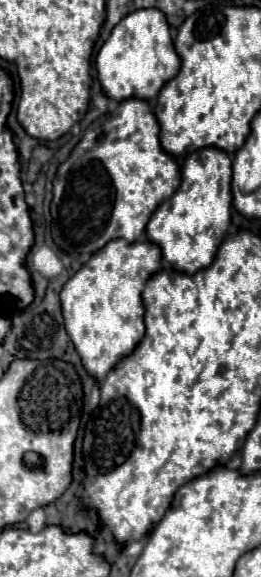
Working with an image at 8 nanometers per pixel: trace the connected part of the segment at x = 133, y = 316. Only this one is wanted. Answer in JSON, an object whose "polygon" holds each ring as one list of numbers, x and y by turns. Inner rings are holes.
{"polygon":[[113,239,95,251,63,285,61,307,65,329,75,343,85,369,99,381,103,381,115,363,129,355,145,335,145,305,141,293,149,275,161,269,161,259,161,249,153,241,127,243,125,239]]}

